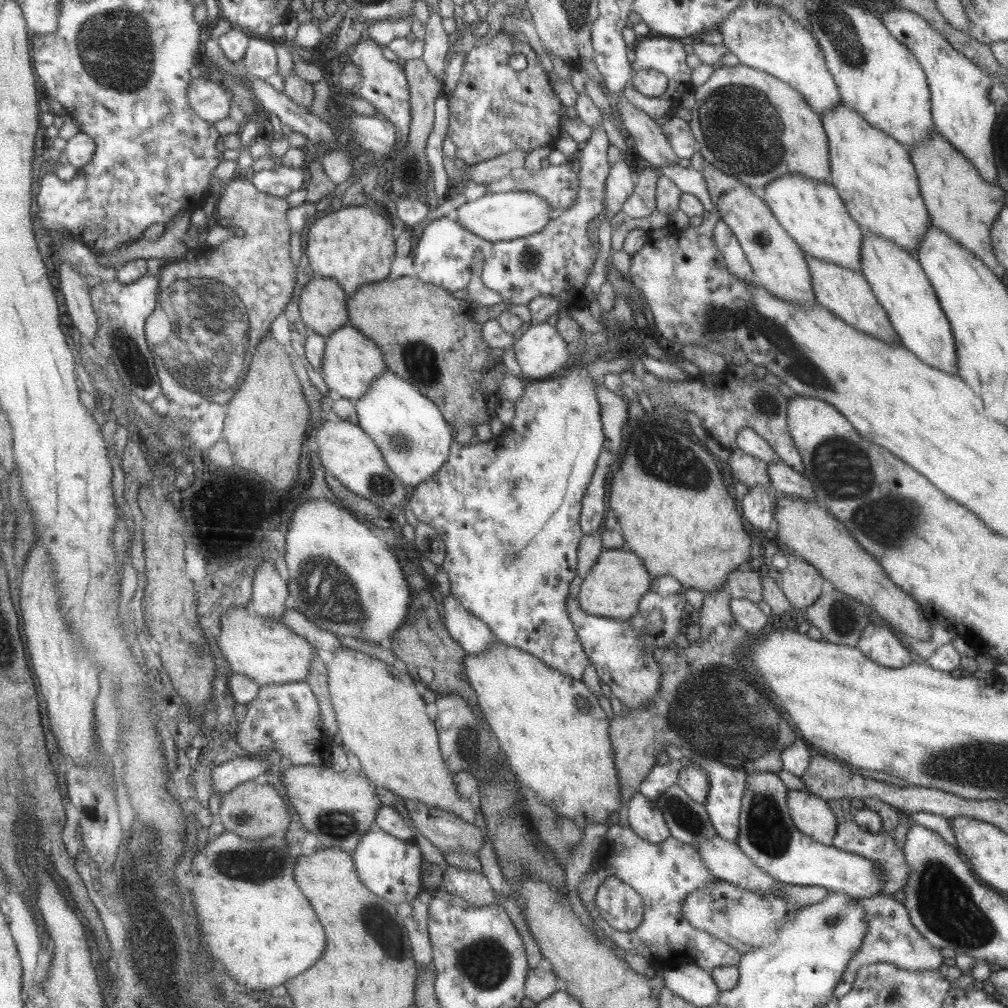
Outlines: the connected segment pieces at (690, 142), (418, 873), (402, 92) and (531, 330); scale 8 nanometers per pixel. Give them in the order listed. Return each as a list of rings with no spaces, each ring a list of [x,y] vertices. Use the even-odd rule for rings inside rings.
[[[673,116],[667,122],[659,124],[659,126],[678,158],[689,159],[693,152],[698,150],[697,141],[694,139],[689,124],[685,120]]]
[[[374,827],[361,837],[357,848],[351,853],[356,860],[361,880],[364,880],[365,886],[371,892],[377,893],[377,896],[398,905],[403,902],[412,904],[421,894],[425,859],[421,854],[421,848],[414,840],[401,840],[392,833]]]
[[[366,37],[357,46],[355,46],[347,60],[352,61],[361,74],[358,90],[361,98],[371,103],[377,115],[383,116],[389,122],[395,124],[398,130],[398,151],[404,144],[409,143],[410,128],[412,127],[413,108],[412,108],[412,91],[408,81],[408,75],[404,65],[399,65],[397,61],[389,61],[383,56],[381,44]]]
[[[546,322],[526,325],[517,333],[512,349],[525,380],[555,377],[570,363],[565,341]]]

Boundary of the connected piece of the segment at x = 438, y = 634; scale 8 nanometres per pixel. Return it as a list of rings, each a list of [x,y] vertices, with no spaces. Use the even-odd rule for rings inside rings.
[[[413,574],[407,576],[409,589],[414,597],[411,601],[411,610],[408,612],[407,620],[396,630],[389,643],[396,656],[407,665],[407,671],[421,685],[421,668],[430,668],[434,674],[434,679],[427,684],[427,688],[436,694],[455,694],[464,698],[470,704],[473,712],[484,722],[483,712],[480,712],[479,703],[476,700],[476,693],[468,680],[464,671],[463,658],[467,653],[460,644],[449,634],[448,628],[441,618],[439,612],[439,601],[431,599],[432,586],[422,575]]]

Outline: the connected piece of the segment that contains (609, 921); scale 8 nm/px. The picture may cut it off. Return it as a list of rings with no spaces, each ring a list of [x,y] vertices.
[[[614,876],[604,878],[596,888],[594,903],[599,918],[614,931],[631,932],[641,922],[642,898]]]

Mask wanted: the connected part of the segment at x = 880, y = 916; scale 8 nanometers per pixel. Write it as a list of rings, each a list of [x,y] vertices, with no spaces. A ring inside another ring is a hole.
[[[881,892],[872,897],[854,899],[854,902],[864,912],[867,930],[863,933],[863,940],[855,951],[855,956],[851,956],[851,962],[845,966],[843,976],[833,988],[833,999],[841,998],[848,993],[854,974],[859,967],[875,962],[885,962],[907,971],[921,972],[938,970],[939,966],[943,964],[943,957],[946,952],[933,947],[925,938],[921,937],[921,934],[909,922],[904,904],[895,900],[891,893]]]

